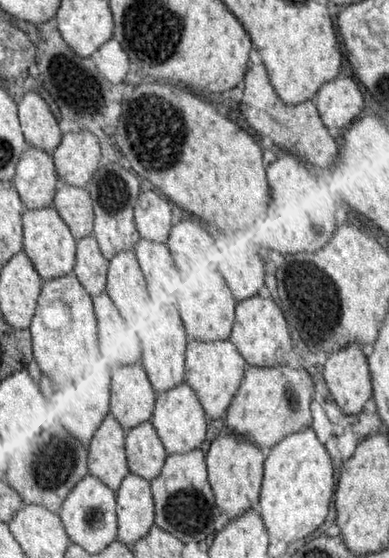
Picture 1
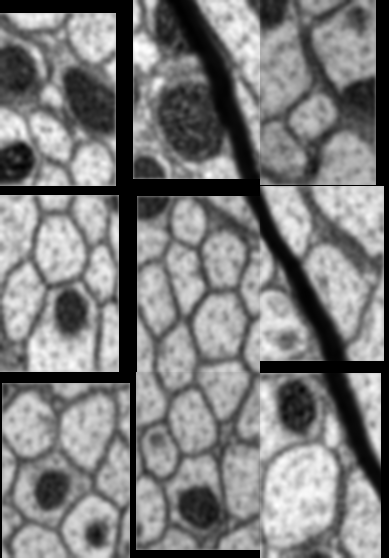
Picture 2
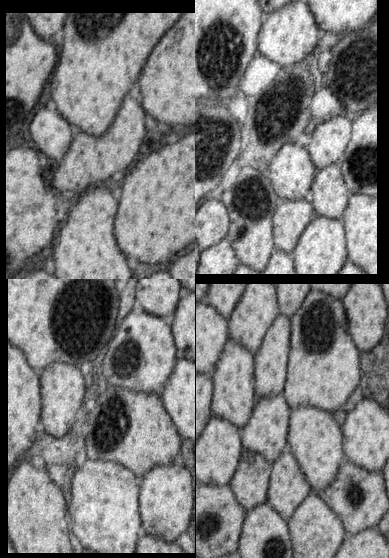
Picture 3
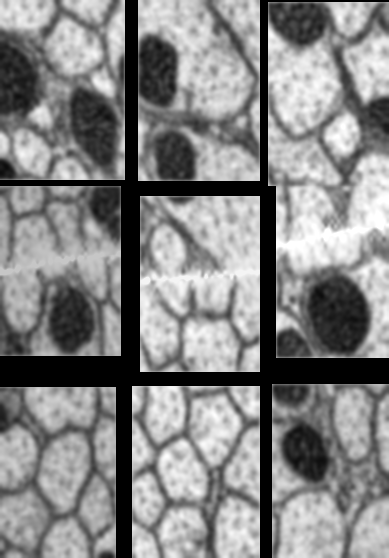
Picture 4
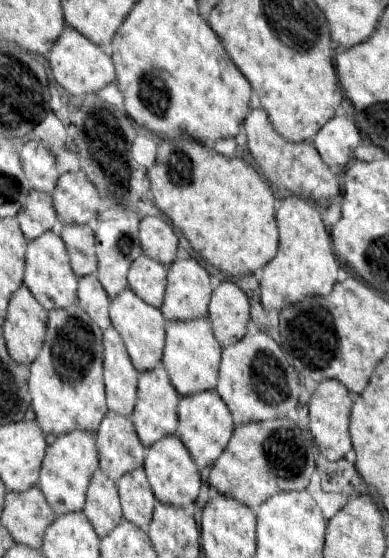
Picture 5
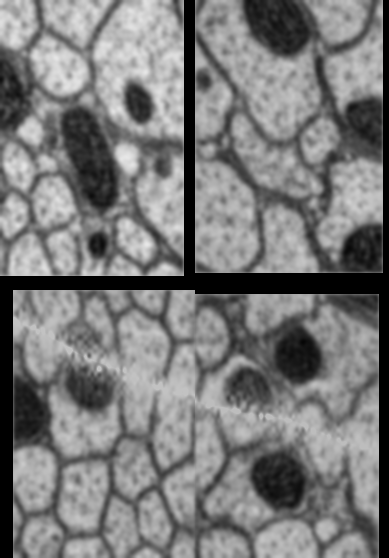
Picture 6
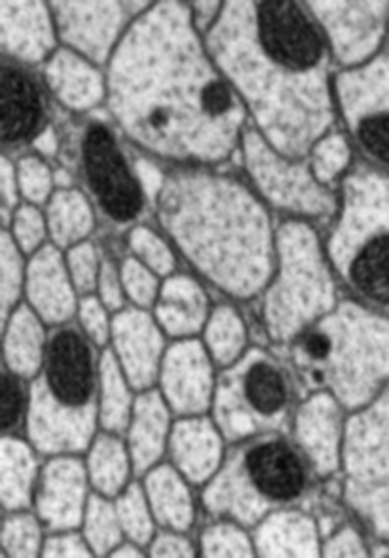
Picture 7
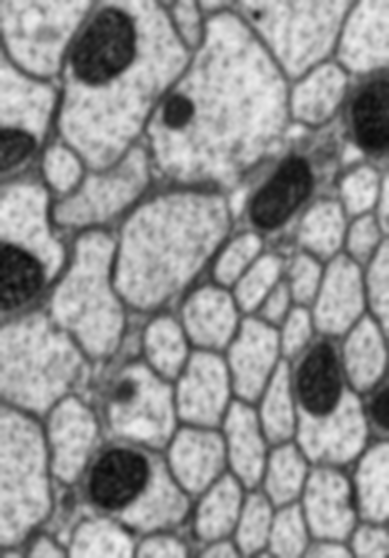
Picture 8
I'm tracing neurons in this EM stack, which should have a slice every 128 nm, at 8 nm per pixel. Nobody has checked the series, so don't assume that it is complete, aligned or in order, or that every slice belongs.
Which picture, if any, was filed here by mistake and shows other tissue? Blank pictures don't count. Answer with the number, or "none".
none

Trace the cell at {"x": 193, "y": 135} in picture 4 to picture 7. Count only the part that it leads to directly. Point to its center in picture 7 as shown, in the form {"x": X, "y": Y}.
{"x": 223, "y": 231}

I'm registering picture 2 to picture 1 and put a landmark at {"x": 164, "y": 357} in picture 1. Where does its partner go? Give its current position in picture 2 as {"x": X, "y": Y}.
{"x": 178, "y": 364}

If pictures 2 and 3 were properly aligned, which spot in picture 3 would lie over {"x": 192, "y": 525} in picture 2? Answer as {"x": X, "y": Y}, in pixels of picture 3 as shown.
{"x": 214, "y": 544}

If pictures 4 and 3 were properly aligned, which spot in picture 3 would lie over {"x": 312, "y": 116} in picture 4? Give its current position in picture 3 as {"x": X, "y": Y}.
{"x": 84, "y": 125}

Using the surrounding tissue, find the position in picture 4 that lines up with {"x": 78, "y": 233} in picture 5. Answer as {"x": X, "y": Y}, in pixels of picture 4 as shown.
{"x": 62, "y": 218}

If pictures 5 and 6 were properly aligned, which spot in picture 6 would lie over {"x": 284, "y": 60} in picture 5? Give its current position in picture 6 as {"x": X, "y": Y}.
{"x": 270, "y": 51}

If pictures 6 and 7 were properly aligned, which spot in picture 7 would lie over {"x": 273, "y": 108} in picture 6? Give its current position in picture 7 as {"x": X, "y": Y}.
{"x": 287, "y": 117}

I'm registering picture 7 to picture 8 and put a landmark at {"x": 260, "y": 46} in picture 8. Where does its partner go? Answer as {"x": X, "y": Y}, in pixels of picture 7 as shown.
{"x": 128, "y": 46}

